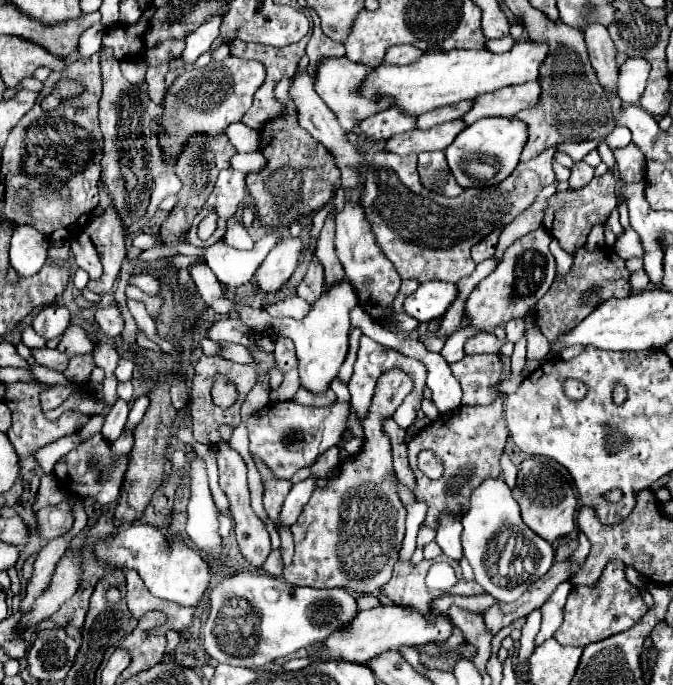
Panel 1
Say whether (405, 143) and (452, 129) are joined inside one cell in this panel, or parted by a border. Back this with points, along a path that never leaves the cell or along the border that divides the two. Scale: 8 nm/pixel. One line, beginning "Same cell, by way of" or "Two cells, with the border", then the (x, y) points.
Same cell, by way of (429, 142)

